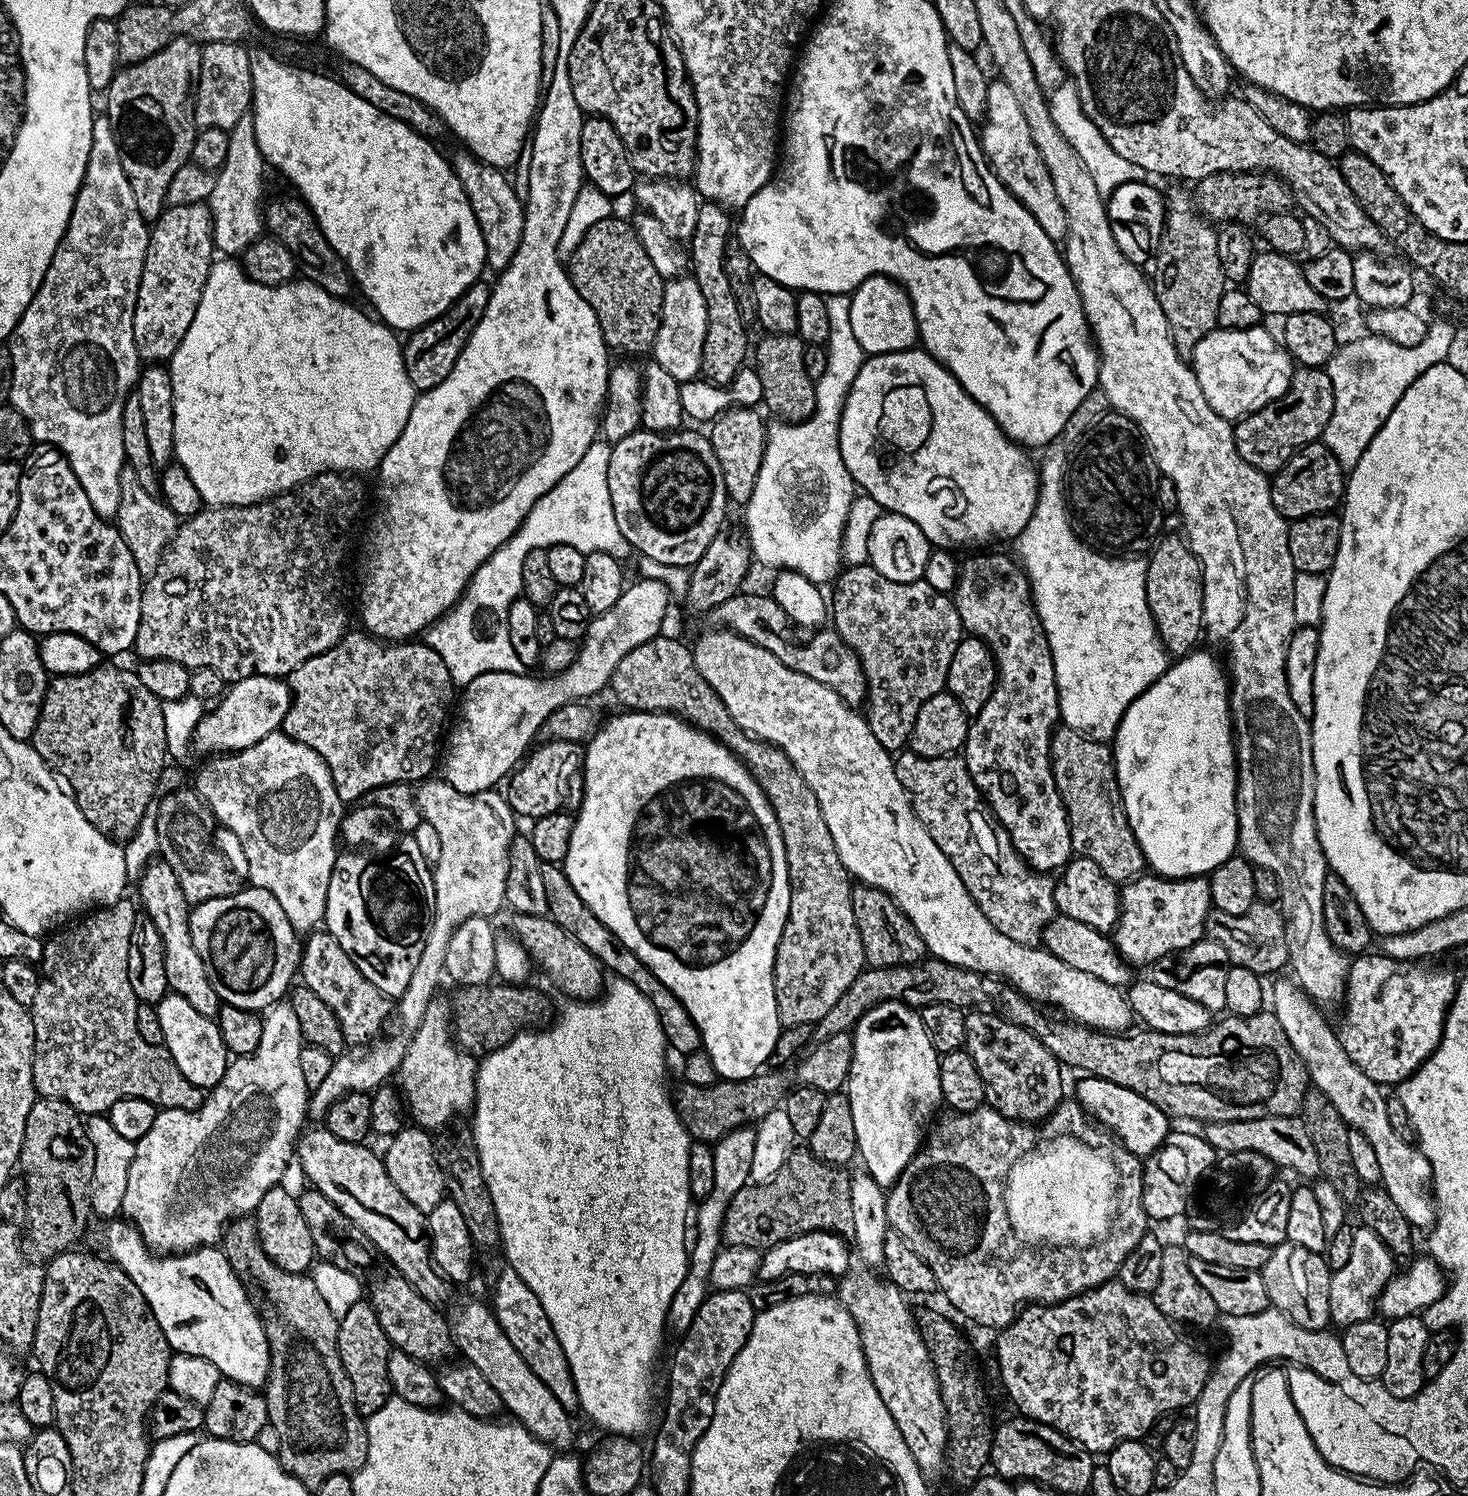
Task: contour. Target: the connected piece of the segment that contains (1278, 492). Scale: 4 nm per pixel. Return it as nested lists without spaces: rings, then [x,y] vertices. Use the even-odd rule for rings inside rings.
[[[1323,442],[1308,444],[1299,448],[1282,466],[1280,471],[1271,477],[1274,506],[1291,522],[1314,514],[1333,511],[1344,499],[1346,469],[1344,465],[1330,454]]]

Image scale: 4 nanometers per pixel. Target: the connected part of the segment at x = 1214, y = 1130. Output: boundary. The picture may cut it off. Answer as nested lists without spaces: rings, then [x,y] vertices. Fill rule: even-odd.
[[[1271,1116],[1270,1118],[1250,1118],[1249,1120],[1214,1120],[1203,1125],[1202,1135],[1211,1148],[1220,1154],[1231,1154],[1250,1150],[1254,1154],[1262,1154],[1262,1158],[1270,1158],[1277,1169],[1297,1172],[1300,1176],[1320,1176],[1318,1154],[1314,1151],[1314,1142],[1306,1130],[1303,1119],[1296,1116]]]

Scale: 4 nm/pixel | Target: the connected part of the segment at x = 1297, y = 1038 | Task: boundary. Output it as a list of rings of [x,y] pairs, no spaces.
[[[1286,978],[1276,981],[1273,988],[1271,985],[1270,1008],[1278,1018],[1290,1046],[1303,1062],[1311,1085],[1330,1098],[1330,1102],[1334,1102],[1334,1110],[1342,1114],[1351,1131],[1362,1134],[1362,1138],[1370,1142],[1378,1158],[1380,1184],[1384,1192],[1394,1198],[1406,1222],[1410,1222],[1416,1230],[1431,1229],[1436,1222],[1436,1205],[1432,1194],[1430,1162],[1412,1140],[1398,1138],[1397,1132],[1390,1127],[1390,1118],[1386,1114],[1388,1100],[1380,1093],[1383,1092],[1381,1085],[1366,1078],[1366,1074],[1362,1074],[1362,1070],[1350,1062],[1337,1029],[1333,1025],[1331,1028],[1321,1013],[1323,1011],[1315,1001],[1309,999],[1303,988],[1293,979]]]

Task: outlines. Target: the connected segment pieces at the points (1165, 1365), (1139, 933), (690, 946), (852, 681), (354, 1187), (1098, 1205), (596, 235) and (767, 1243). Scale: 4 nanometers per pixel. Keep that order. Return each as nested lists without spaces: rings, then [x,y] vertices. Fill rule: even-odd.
[[[1119,1282],[1100,1284],[1080,1296],[1071,1296],[1068,1300],[1061,1300],[1055,1306],[1049,1306],[1043,1302],[1032,1302],[1021,1308],[1020,1313],[1014,1318],[1012,1324],[999,1329],[996,1340],[996,1364],[1000,1367],[1000,1380],[1008,1391],[1010,1399],[1016,1403],[1015,1411],[1022,1416],[1028,1416],[1032,1420],[1042,1422],[1054,1430],[1058,1430],[1063,1436],[1068,1436],[1076,1441],[1088,1452],[1093,1454],[1107,1454],[1118,1442],[1127,1440],[1139,1440],[1148,1433],[1154,1422],[1169,1414],[1176,1414],[1179,1408],[1191,1409],[1195,1405],[1198,1394],[1202,1394],[1202,1386],[1206,1386],[1208,1376],[1214,1367],[1213,1361],[1207,1360],[1192,1344],[1187,1344],[1179,1336],[1177,1325],[1167,1320],[1158,1310],[1158,1306],[1152,1301],[1151,1295],[1135,1292]]]
[[[1145,874],[1130,880],[1120,888],[1120,917],[1114,929],[1114,943],[1121,956],[1133,966],[1151,966],[1158,958],[1169,956],[1171,952],[1182,950],[1205,939],[1204,923],[1213,911],[1210,886],[1204,876],[1169,878],[1155,874]]]
[[[621,711],[621,716],[605,719],[596,729],[584,753],[584,796],[575,813],[570,834],[570,850],[566,850],[563,870],[570,886],[578,890],[578,898],[594,910],[594,914],[620,939],[663,984],[690,1010],[690,1018],[700,1031],[703,1051],[710,1054],[714,1070],[721,1080],[745,1080],[757,1075],[769,1063],[771,1052],[782,1029],[774,994],[774,958],[786,914],[790,910],[790,882],[786,866],[786,850],[778,826],[778,818],[769,806],[764,791],[750,770],[729,748],[713,736],[695,728],[671,712]]]
[[[744,595],[731,596],[729,600],[722,602],[722,606],[707,613],[706,620],[712,623],[709,625],[720,630],[736,632],[750,642],[762,646],[762,650],[770,650],[770,654],[774,654],[774,658],[778,658],[778,662],[782,662],[782,666],[790,666],[826,686],[830,686],[846,703],[853,706],[865,703],[866,681],[860,659],[856,657],[855,650],[841,636],[834,630],[816,630],[809,635],[812,637],[805,644],[800,640],[791,640],[790,637],[784,636],[783,630],[780,629],[783,624],[786,624],[786,617],[772,595]]]
[[[312,1126],[312,1129],[310,1128],[299,1137],[294,1148],[295,1155],[298,1157],[298,1164],[300,1160],[301,1170],[308,1175],[309,1182],[307,1183],[342,1210],[342,1214],[346,1218],[350,1218],[351,1222],[356,1223],[358,1229],[362,1230],[365,1235],[367,1243],[377,1253],[380,1251],[396,1267],[393,1269],[398,1275],[406,1278],[406,1282],[410,1282],[410,1286],[414,1286],[414,1290],[418,1290],[418,1294],[422,1294],[422,1298],[433,1302],[441,1302],[440,1300],[446,1299],[450,1284],[441,1276],[436,1265],[432,1263],[432,1249],[426,1235],[425,1213],[420,1212],[418,1206],[410,1206],[410,1201],[402,1195],[402,1190],[398,1190],[398,1186],[394,1186],[394,1182],[390,1182],[390,1174],[386,1174],[383,1159],[377,1153],[375,1156],[368,1149],[367,1143],[342,1142],[342,1138],[334,1138],[334,1134],[330,1134],[327,1128],[323,1126]]]
[[[1070,1138],[1060,1148],[1052,1148],[1048,1156],[1036,1156],[1036,1160],[1016,1168],[1008,1208],[1012,1208],[1012,1220],[1016,1220],[1016,1228],[1024,1236],[1055,1244],[1090,1241],[1114,1222],[1117,1191],[1118,1177],[1112,1159],[1100,1149]]]
[[[609,218],[595,222],[586,230],[585,236],[574,250],[571,259],[567,261],[568,277],[572,279],[574,290],[582,294],[582,298],[594,310],[598,318],[598,326],[602,330],[602,338],[609,349],[629,352],[632,356],[651,353],[654,342],[658,338],[658,326],[662,314],[662,294],[666,283],[658,270],[654,270],[654,262],[646,250],[642,250],[642,242],[638,234],[632,229],[627,219],[616,220]]]
[[[797,1147],[788,1155],[782,1170],[778,1170],[774,1178],[761,1184],[749,1182],[728,1200],[722,1233],[723,1243],[728,1246],[746,1246],[763,1250],[786,1238],[794,1238],[798,1234],[814,1230],[837,1232],[839,1236],[851,1238],[854,1234],[854,1213],[850,1202],[851,1185],[852,1177],[843,1167],[819,1160],[807,1147]]]

